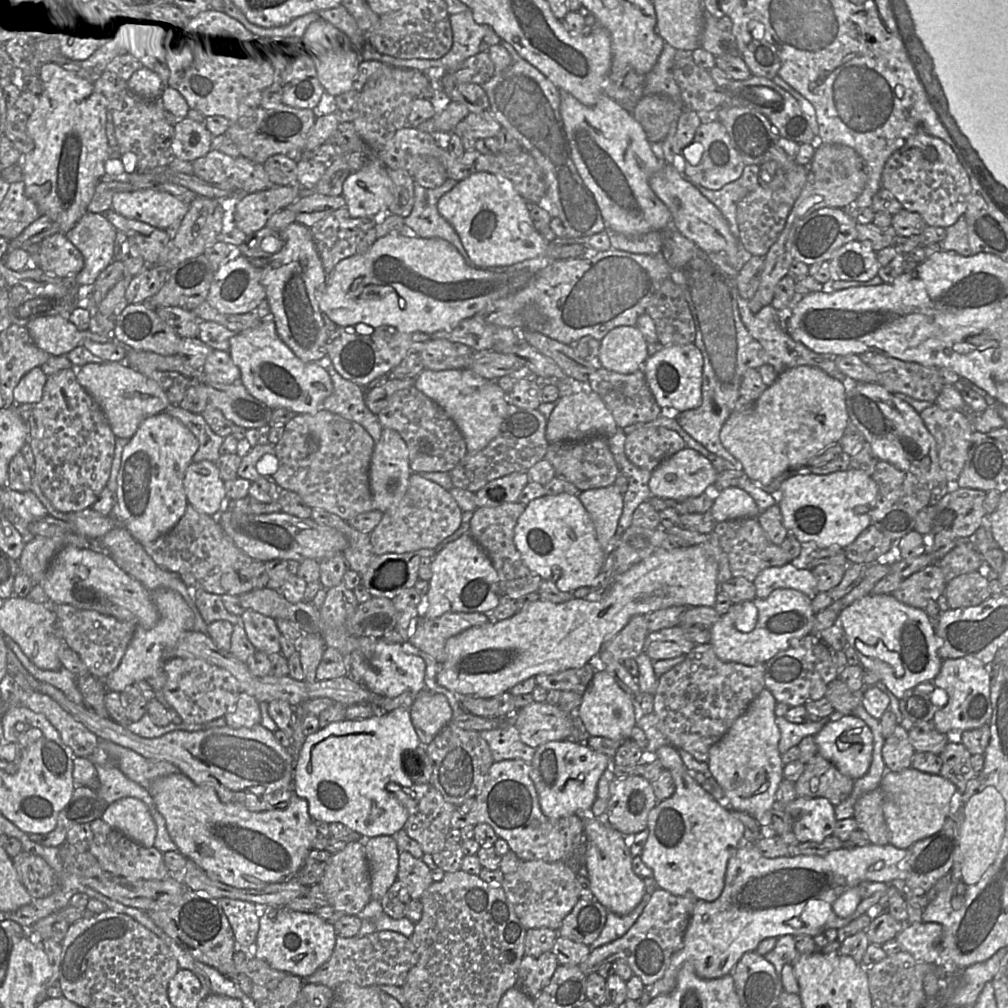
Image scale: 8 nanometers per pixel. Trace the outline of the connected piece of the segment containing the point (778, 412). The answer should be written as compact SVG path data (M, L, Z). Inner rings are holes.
M798 366L779 373L777 380L755 401L735 407L720 431L720 441L742 466L744 474L762 487L789 471L807 467L808 461L827 446L839 443L849 416L846 408L847 388L819 368Z

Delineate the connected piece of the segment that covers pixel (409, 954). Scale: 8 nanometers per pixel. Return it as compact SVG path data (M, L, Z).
M376 931L349 938L337 936L335 948L329 960L313 974L304 978L304 981L311 984L323 984L333 989L344 982L355 983L359 986L403 987L416 959L417 952L411 939L395 931Z

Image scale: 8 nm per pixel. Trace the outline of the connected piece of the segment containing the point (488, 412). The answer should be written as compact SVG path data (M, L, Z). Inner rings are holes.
M470 368L434 371L424 369L414 387L438 404L456 423L467 446L467 454L483 450L500 432L510 403L495 380L488 380Z

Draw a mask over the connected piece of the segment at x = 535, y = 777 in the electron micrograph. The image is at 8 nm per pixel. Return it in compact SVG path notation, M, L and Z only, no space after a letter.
M570 740L550 741L536 748L530 778L534 783L540 808L550 819L590 814L596 799L600 777L609 765L609 757L591 749L586 743Z

